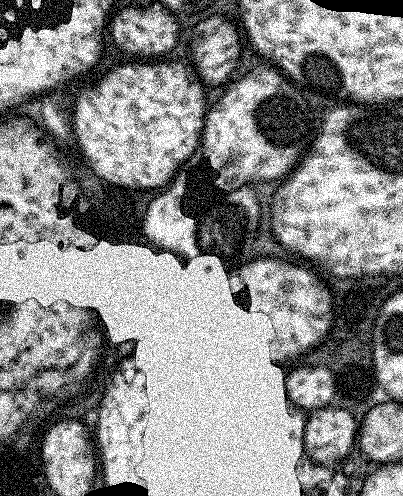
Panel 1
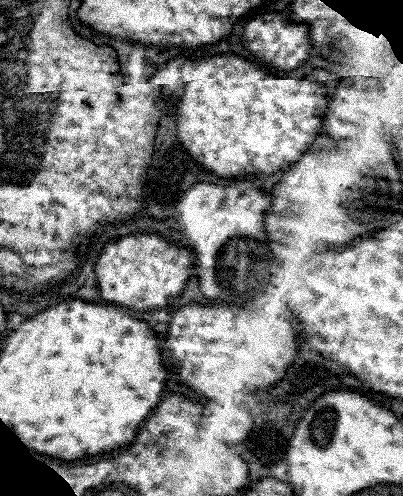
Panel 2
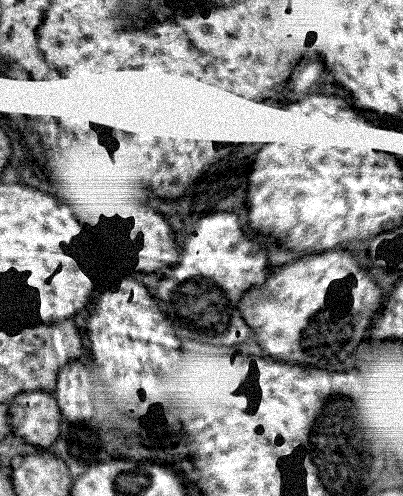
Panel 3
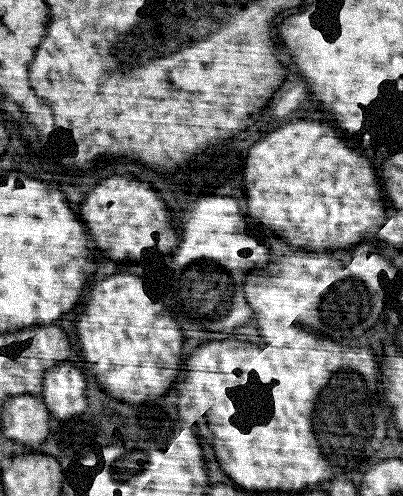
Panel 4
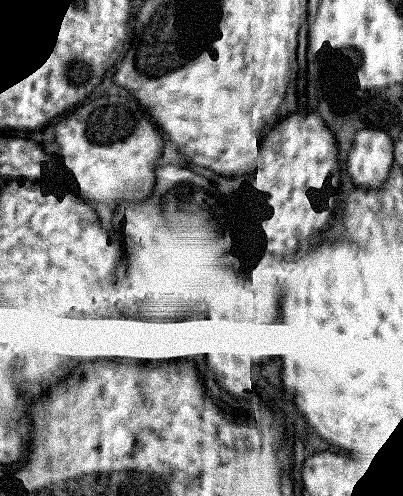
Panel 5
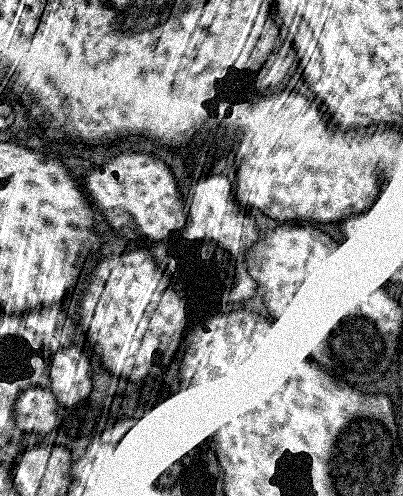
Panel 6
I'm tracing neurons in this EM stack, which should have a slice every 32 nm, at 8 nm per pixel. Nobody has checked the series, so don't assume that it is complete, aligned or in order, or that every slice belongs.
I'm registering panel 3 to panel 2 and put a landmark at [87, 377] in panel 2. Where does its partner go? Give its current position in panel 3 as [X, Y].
[28, 258]

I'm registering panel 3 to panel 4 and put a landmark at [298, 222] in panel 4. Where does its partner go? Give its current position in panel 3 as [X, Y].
[309, 222]

